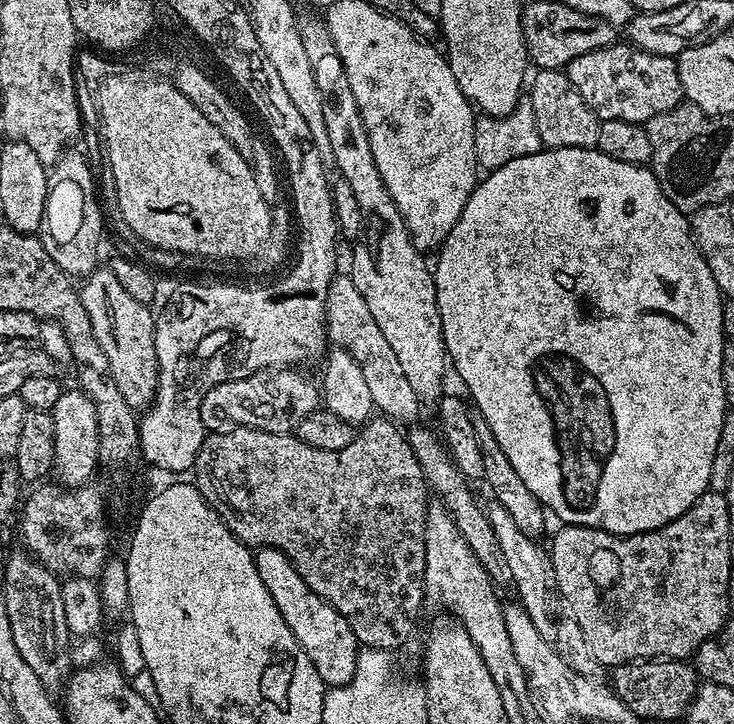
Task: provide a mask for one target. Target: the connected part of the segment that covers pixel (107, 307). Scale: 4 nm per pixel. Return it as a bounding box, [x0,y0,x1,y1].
[78,266,158,410]

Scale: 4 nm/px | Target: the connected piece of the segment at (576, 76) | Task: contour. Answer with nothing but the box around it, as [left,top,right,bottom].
[567,42,684,125]

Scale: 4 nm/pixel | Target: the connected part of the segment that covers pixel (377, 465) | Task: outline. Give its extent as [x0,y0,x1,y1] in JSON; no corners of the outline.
[194,418,430,650]

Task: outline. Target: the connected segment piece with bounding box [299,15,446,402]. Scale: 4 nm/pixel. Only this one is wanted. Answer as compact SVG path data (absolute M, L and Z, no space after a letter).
M319 15L308 16L299 21L300 33L302 34L302 46L306 49L306 54L310 58L310 66L314 66L314 82L318 82L318 90L322 94L322 118L326 118L326 130L330 137L330 146L334 149L334 168L338 170L339 179L345 180L350 185L350 190L354 190L354 198L358 202L358 206L362 209L362 218L364 219L364 230L359 240L355 241L354 247L356 248L352 252L352 269L350 269L350 275L354 282L354 286L358 288L358 292L362 294L362 298L366 300L366 304L370 308L374 319L378 322L379 329L382 330L384 337L390 342L391 349L395 351L395 355L399 359L399 363L403 367L403 373L406 374L407 381L414 388L414 392L417 394L417 398L421 402L439 401L442 395L442 389L440 387L444 384L444 364L446 368L446 353L444 351L444 335L442 334L442 318L438 314L438 302L436 301L436 277L433 269L428 264L425 257L418 251L412 241L412 235L408 233L408 227L406 222L402 218L402 214L398 210L398 206L394 202L394 198L390 198L390 190L386 190L386 182L382 182L382 174L378 174L378 165L374 163L374 154L370 150L370 138L366 134L366 126L362 122L362 114L358 110L358 102L354 102L354 90L350 90L350 78L346 78L346 66L342 66L342 58L338 58L338 46L334 46L334 38L330 38L330 30L327 24L324 23L323 19Z

